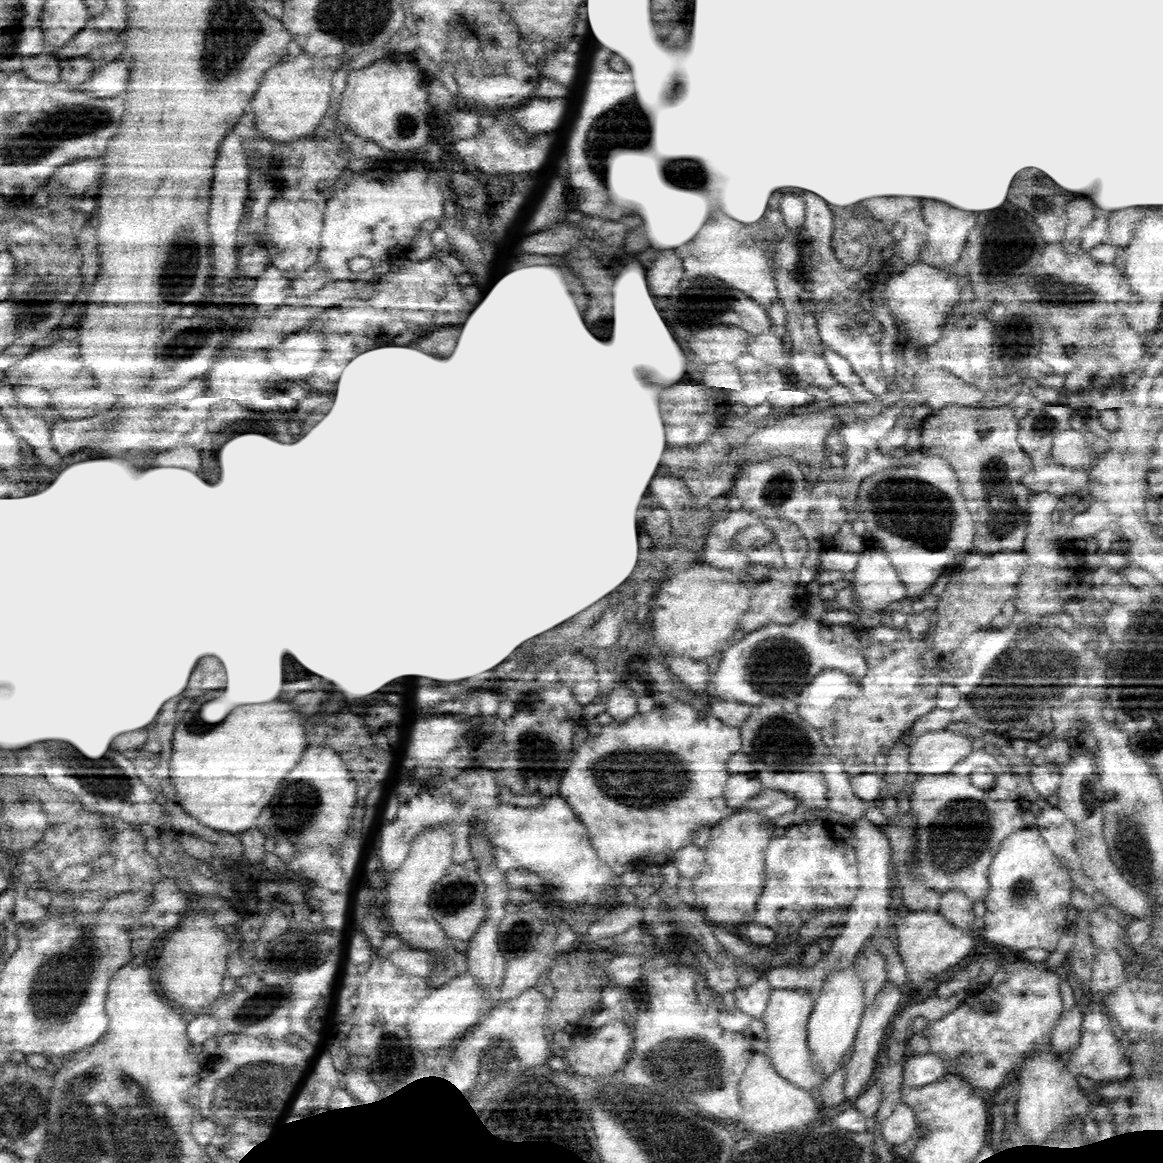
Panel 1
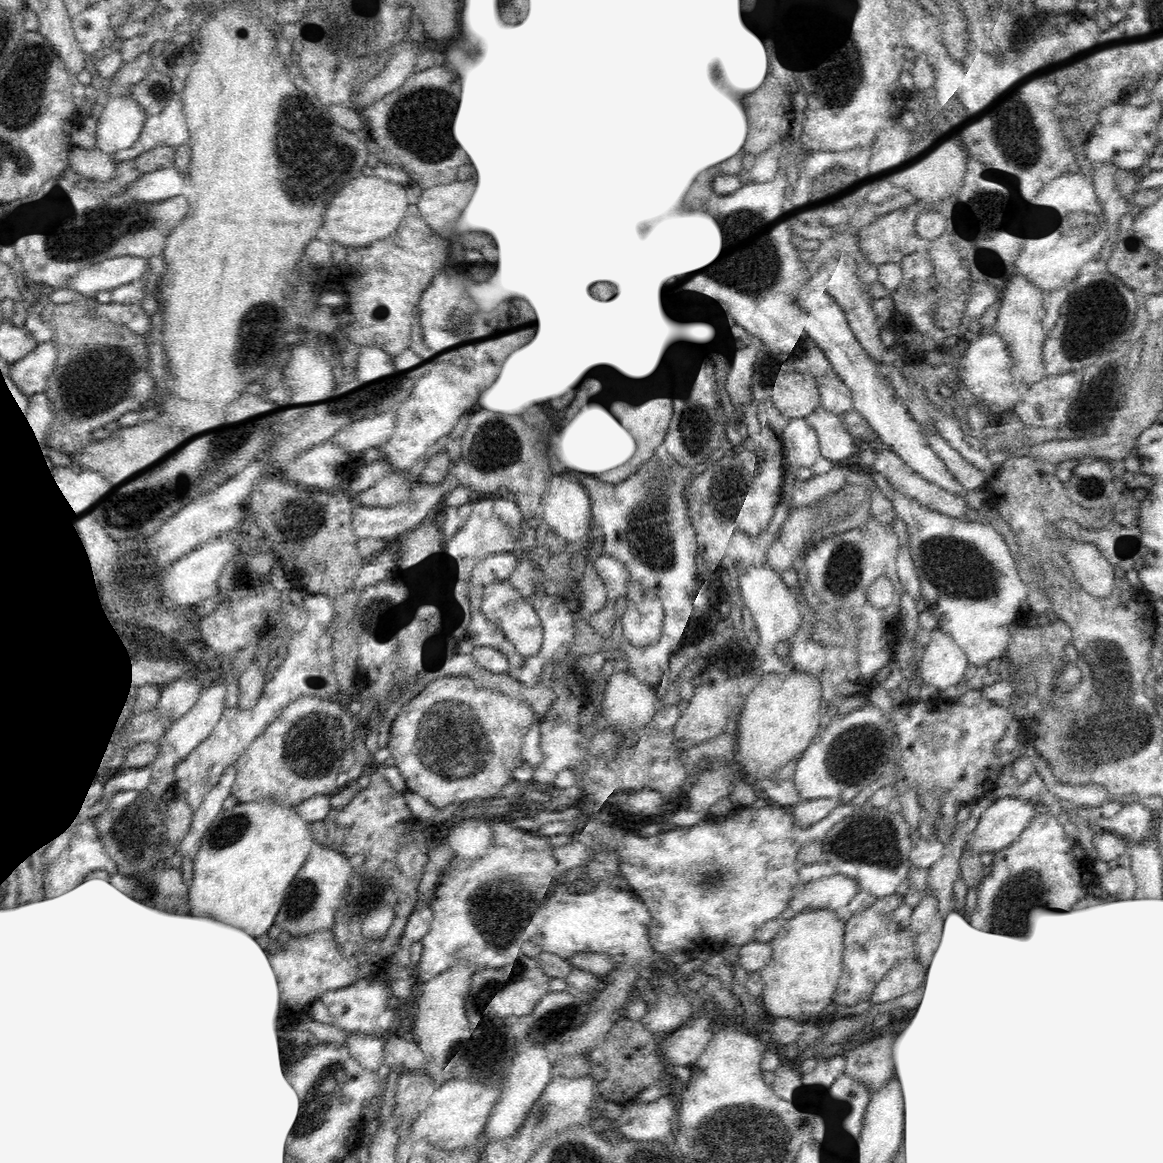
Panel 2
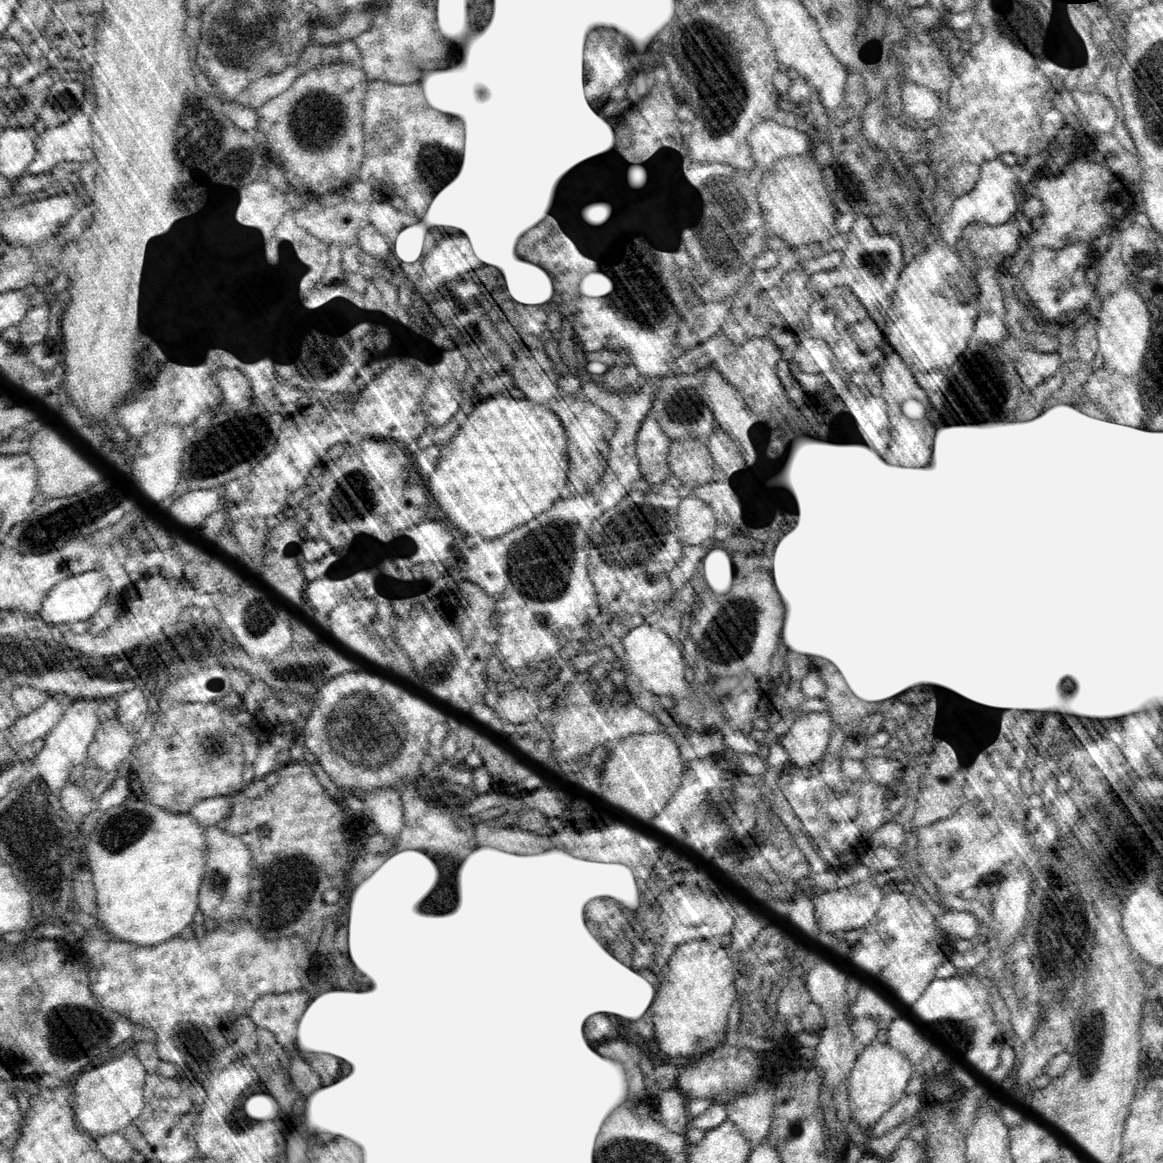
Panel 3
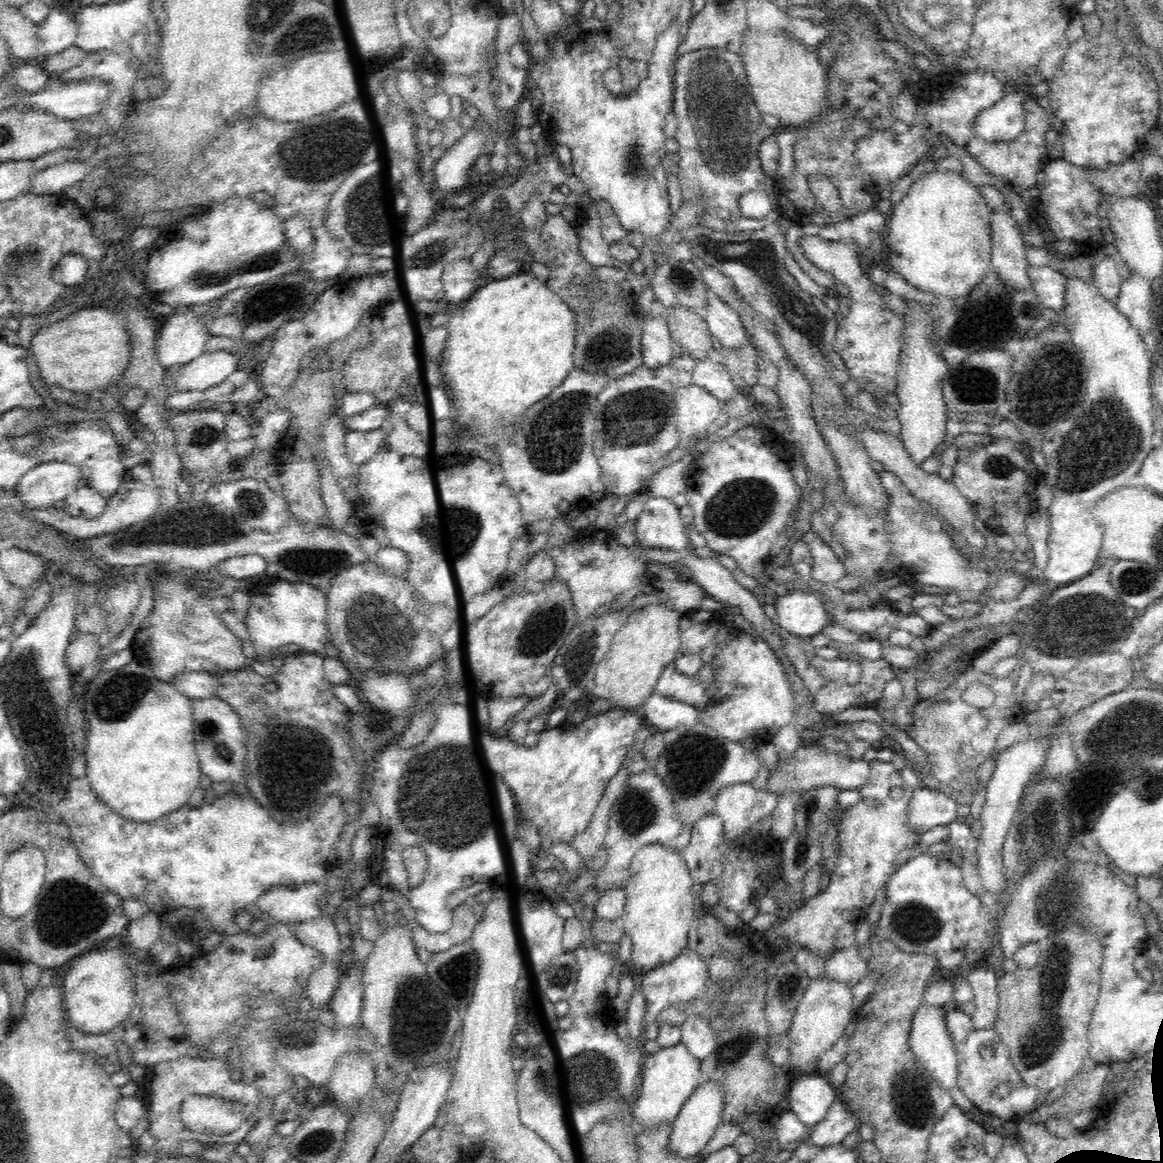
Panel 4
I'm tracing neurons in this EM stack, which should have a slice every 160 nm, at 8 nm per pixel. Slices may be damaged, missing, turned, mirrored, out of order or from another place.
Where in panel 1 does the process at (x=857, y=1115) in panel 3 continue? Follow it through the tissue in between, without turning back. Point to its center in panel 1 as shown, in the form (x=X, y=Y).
(x=928, y=943)

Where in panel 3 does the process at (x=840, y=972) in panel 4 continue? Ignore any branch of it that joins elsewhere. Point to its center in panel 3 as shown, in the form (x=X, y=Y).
(x=905, y=1034)

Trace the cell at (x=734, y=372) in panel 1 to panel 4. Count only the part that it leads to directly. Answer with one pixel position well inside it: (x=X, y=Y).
(x=696, y=408)

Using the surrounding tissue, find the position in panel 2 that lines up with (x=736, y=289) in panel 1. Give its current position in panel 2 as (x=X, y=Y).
(x=819, y=348)

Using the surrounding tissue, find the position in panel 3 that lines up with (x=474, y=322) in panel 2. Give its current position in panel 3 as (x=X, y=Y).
(x=332, y=349)

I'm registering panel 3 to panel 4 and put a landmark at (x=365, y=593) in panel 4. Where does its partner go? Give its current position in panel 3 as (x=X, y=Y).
(x=355, y=695)

